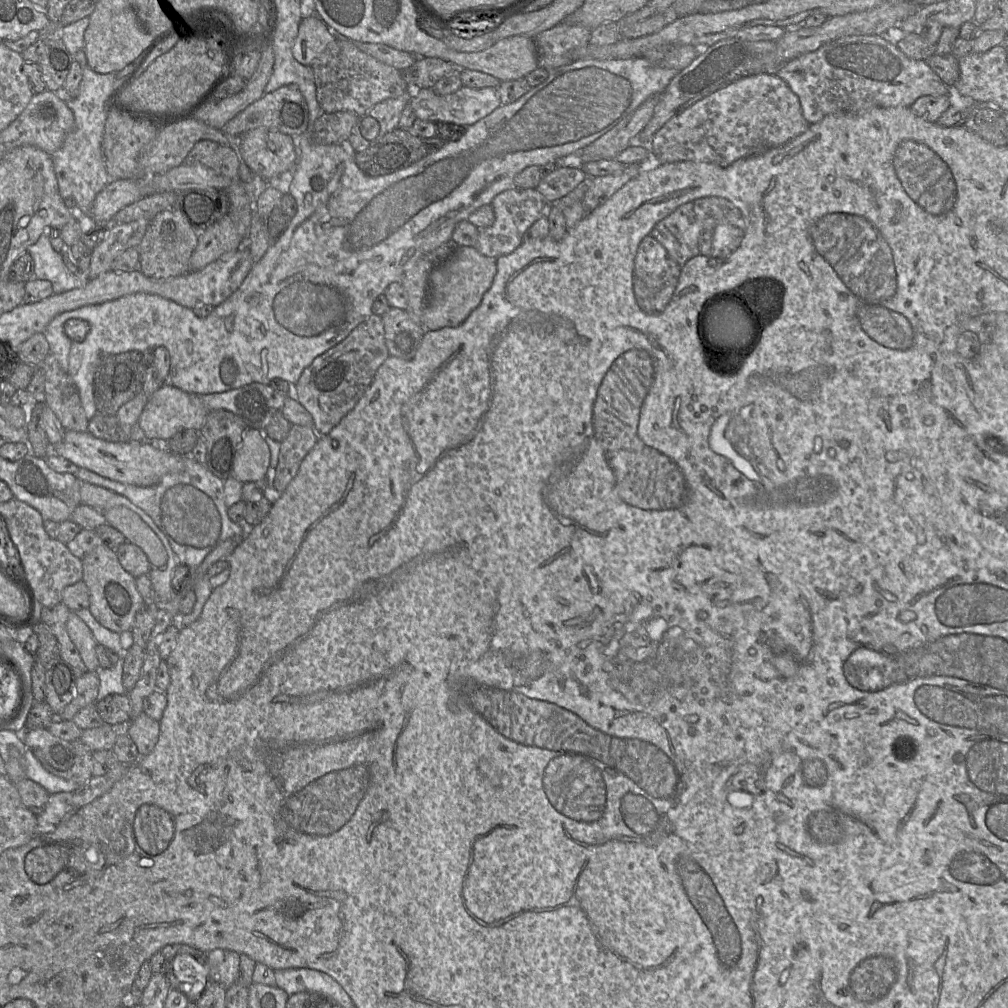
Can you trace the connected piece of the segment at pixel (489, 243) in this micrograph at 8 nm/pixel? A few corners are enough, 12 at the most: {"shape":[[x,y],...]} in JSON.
{"shape":[[537,189],[496,195],[475,248],[496,259],[522,243],[550,204]]}

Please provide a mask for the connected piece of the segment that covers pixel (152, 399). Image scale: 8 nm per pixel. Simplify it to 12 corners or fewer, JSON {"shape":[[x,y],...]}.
{"shape":[[165,383],[139,418],[146,440],[200,431],[209,411],[200,394]]}

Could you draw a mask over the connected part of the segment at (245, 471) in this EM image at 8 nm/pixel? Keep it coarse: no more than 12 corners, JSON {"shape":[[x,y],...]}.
{"shape":[[246,428],[231,477],[266,479],[270,456],[265,433]]}

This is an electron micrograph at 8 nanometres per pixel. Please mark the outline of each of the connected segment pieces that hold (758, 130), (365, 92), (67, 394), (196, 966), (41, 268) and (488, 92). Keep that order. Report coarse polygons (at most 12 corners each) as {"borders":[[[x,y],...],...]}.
{"borders":[[[776,73],[685,108],[647,146],[656,166],[726,167],[809,126]],[[337,39],[312,63],[325,113],[405,94],[401,71]],[[52,353],[44,403],[65,430],[88,431],[89,420],[71,376]],[[220,948],[205,963],[178,953],[168,963],[172,989],[196,1002],[210,981],[238,982],[240,955]],[[46,226],[27,248],[34,278],[50,281],[54,294],[85,286],[86,273],[74,274],[52,247]],[[495,88],[415,89],[416,117],[470,126],[501,106]]]}

